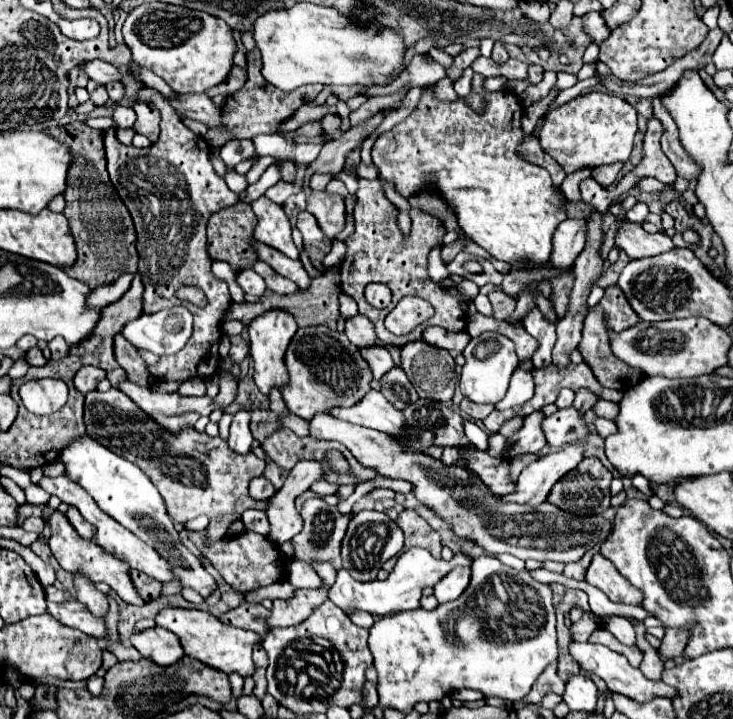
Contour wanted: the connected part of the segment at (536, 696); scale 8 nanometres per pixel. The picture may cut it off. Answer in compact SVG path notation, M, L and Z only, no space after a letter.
M551 663L551 665L539 675L539 679L533 683L531 691L527 693L525 701L529 701L529 703L539 703L547 693L557 693L557 695L563 693L563 681L557 677L557 665L555 665L555 663Z

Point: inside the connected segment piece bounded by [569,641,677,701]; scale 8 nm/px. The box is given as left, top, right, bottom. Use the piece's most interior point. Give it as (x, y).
(613, 668)

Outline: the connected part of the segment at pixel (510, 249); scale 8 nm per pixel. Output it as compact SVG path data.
M475 73L471 93L479 93L485 97L483 113L473 111L467 105L465 97L457 97L457 101L441 101L435 95L435 87L425 85L415 111L407 117L407 121L399 123L391 131L381 133L381 137L375 139L371 157L381 177L387 183L393 183L405 199L427 189L435 191L437 197L441 197L441 201L457 215L459 227L469 239L481 245L495 259L513 265L513 269L519 269L519 265L527 265L529 269L533 269L549 261L551 237L557 225L565 219L565 203L561 205L561 199L553 191L549 171L525 161L517 153L517 147L525 137L521 129L525 109L517 95L509 89L487 91L483 83L485 77Z

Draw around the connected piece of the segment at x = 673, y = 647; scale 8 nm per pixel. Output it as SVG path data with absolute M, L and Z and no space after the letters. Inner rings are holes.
M667 627L667 629L665 629L665 637L663 637L661 647L657 649L657 653L659 653L663 659L683 655L683 649L685 649L685 643L687 643L687 635L689 635L689 633L683 631L683 629L671 629L671 627Z

